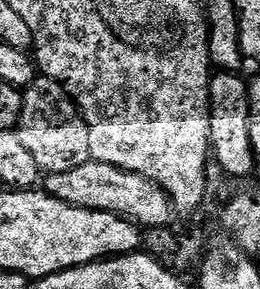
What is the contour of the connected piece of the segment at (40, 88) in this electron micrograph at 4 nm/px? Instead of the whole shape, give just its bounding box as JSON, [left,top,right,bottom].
[18,74,92,173]

